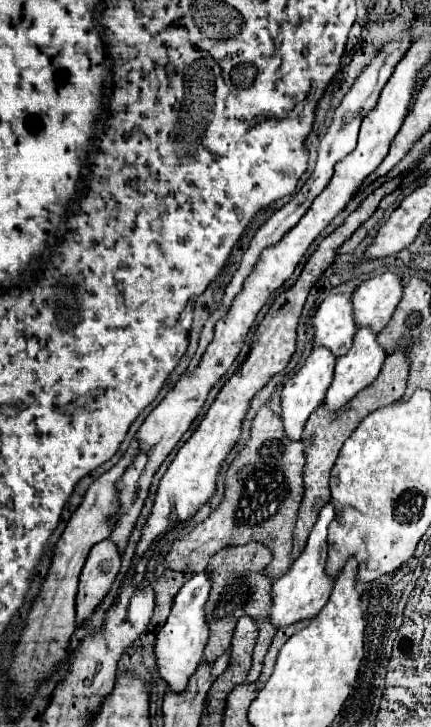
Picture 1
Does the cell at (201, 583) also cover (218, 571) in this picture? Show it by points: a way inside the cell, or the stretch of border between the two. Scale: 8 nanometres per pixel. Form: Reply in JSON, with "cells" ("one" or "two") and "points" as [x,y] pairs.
{"cells":"two","points":[[204,572],[208,573],[209,577],[211,577],[211,592],[204,606],[205,619],[210,631],[208,643],[204,650],[204,662]]}

